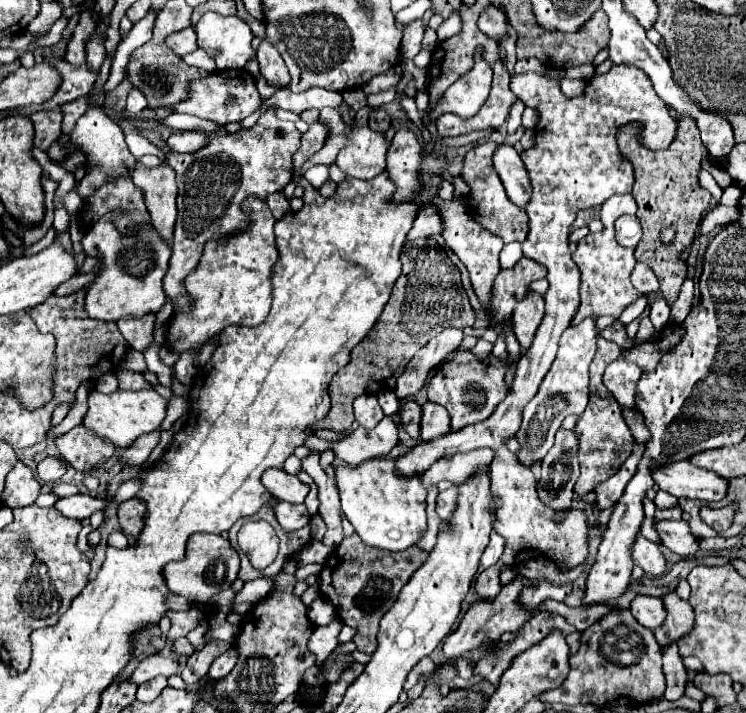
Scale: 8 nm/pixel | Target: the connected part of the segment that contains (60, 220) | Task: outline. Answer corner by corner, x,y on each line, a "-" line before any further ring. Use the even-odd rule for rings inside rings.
62,203
58,205
58,209
56,209
56,213
54,213
54,225
56,225
56,229
58,229
58,235
64,233
64,231
68,231
68,227
70,227
70,215
68,215
66,209
62,207

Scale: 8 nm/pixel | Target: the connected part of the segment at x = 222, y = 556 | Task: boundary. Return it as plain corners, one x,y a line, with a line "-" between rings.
198,533
188,541
186,557
182,561
172,561
164,567
164,579
170,591
174,591
176,595
182,595
192,603
206,603
212,595
228,589
238,579
238,567
240,559
230,541
222,539
220,535

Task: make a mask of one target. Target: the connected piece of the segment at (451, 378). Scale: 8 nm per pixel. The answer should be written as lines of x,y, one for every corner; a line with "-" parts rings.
470,351
458,353
450,361
446,361
436,371
436,375
430,379
428,399
432,403
446,407
452,417
452,431
460,431
466,425
480,423
480,421
488,419
492,415
494,407
506,397
504,373
506,373
506,365
500,363
492,355
484,361
478,361
478,357

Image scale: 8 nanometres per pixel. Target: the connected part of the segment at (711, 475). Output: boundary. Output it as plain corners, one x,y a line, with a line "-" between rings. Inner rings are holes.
678,461
672,465
652,469
652,477
658,489
674,495
688,497
706,503
716,503
726,497
728,481
718,473
692,465
690,461

